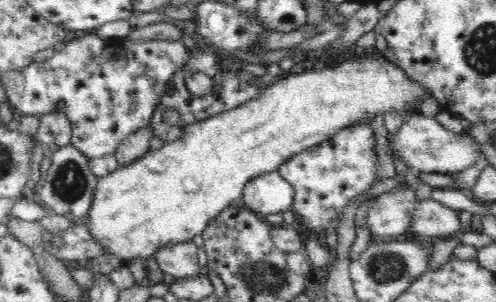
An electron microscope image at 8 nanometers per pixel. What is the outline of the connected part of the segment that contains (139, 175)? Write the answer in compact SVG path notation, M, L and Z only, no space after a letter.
M355 58L355 60L345 60L343 64L339 64L335 68L323 68L323 70L315 70L315 72L303 71L303 74L295 74L295 76L289 74L289 78L285 78L285 80L281 80L277 84L274 83L271 86L267 86L265 90L262 90L260 96L255 96L255 99L251 99L248 103L239 105L230 111L210 116L207 120L187 125L184 128L183 136L179 140L164 143L159 150L150 151L137 158L131 164L120 167L115 172L100 178L96 184L94 199L88 212L91 234L96 240L103 242L107 246L107 252L121 256L123 260L129 260L129 258L149 258L149 256L153 256L153 252L156 252L159 248L166 247L166 244L171 244L171 242L177 244L177 242L192 241L195 236L199 236L207 228L207 222L213 220L219 212L229 207L232 202L241 201L244 186L255 176L262 175L264 172L278 170L279 166L285 160L291 158L291 156L299 154L299 152L303 152L307 148L315 147L317 144L323 143L323 140L331 139L331 136L334 136L335 132L338 132L341 128L351 127L359 122L367 122L371 116L375 116L375 112L389 112L389 110L405 112L409 106L421 102L423 94L425 94L425 89L417 81L411 79L411 76L407 76L405 70L399 66L393 66L391 62L381 60L381 58L379 60Z

